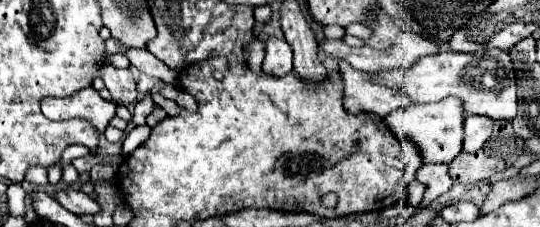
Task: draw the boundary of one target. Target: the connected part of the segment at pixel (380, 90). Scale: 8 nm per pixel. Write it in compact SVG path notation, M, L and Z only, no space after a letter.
M339 61L339 71L345 81L345 109L349 113L377 113L387 117L399 107L407 107L411 99L399 87L387 87L371 79L371 73L353 69L347 61Z

